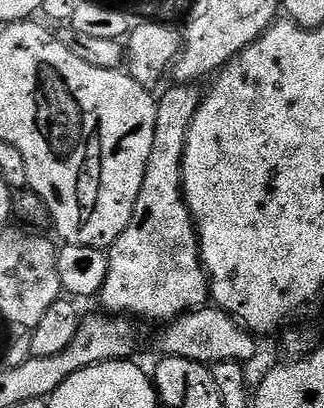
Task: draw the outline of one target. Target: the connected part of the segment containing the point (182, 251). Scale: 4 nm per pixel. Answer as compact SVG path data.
M178 83L173 87L175 89L157 98L156 135L152 139L152 155L148 155L148 167L144 171L140 195L134 204L134 214L128 227L124 227L120 239L116 239L108 250L108 275L104 279L100 302L107 309L103 310L110 315L143 317L146 321L169 323L186 313L203 308L210 296L206 270L202 268L202 254L198 251L198 231L190 219L186 201L182 198L182 156L186 136L203 94L197 93L194 90L197 88L190 83Z

